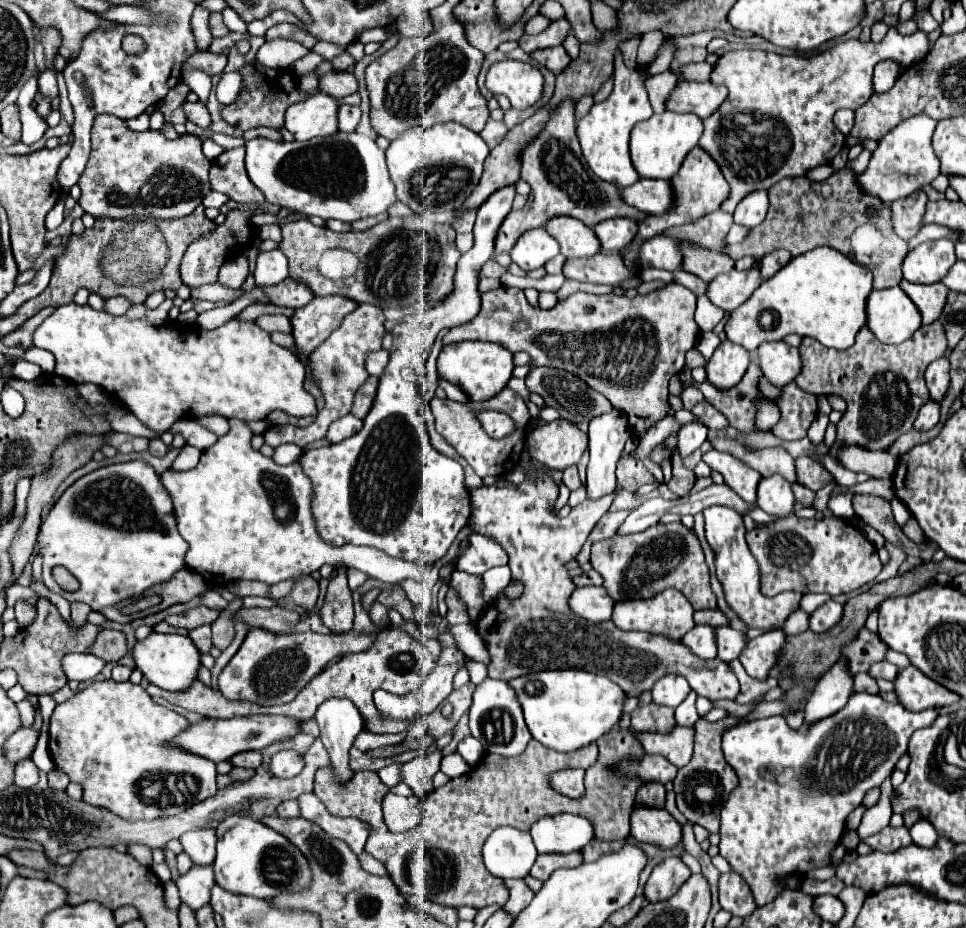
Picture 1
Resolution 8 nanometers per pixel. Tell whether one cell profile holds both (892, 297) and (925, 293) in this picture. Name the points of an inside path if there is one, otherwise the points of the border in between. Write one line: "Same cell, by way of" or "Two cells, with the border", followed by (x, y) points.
Two cells, with the border (899, 285), (901, 290), (909, 296), (911, 302), (919, 310), (922, 325)

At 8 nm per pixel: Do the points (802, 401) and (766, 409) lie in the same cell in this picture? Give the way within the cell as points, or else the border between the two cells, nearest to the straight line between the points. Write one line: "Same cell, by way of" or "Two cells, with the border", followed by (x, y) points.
Two cells, with the border (770, 431), (770, 429), (775, 424), (777, 424), (780, 418), (778, 406), (774, 403), (773, 400)

